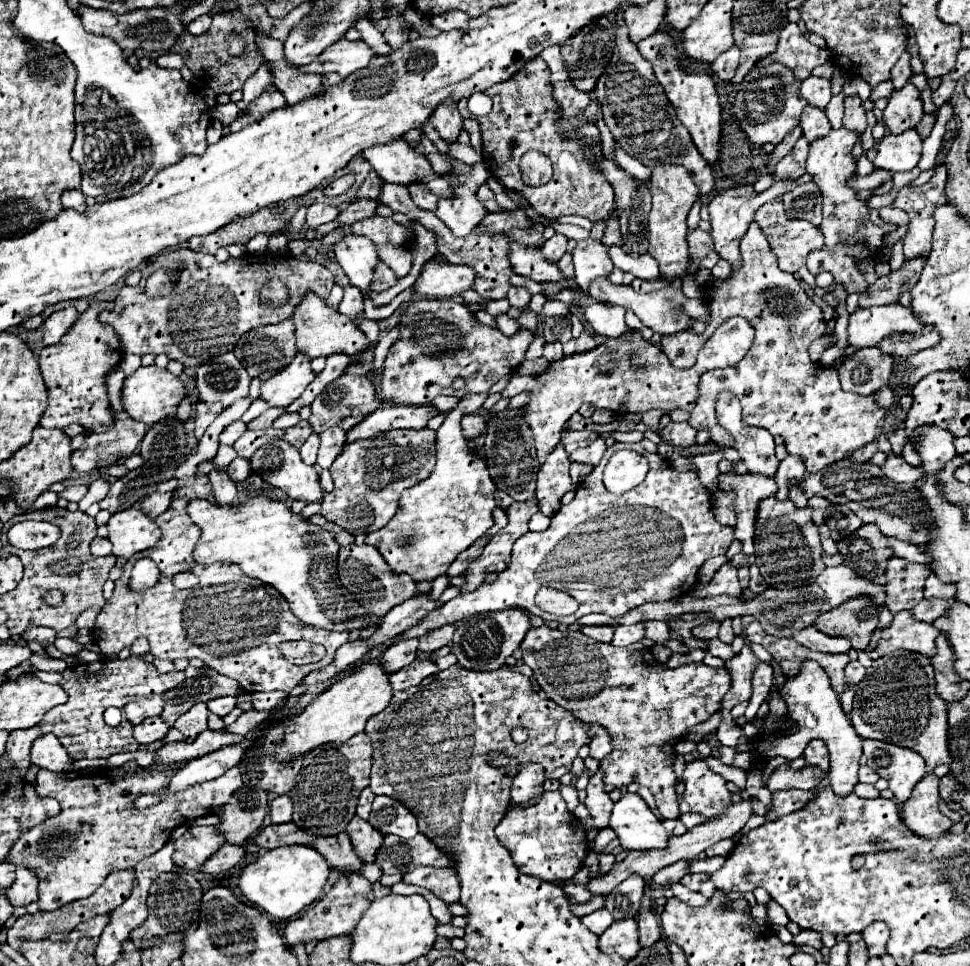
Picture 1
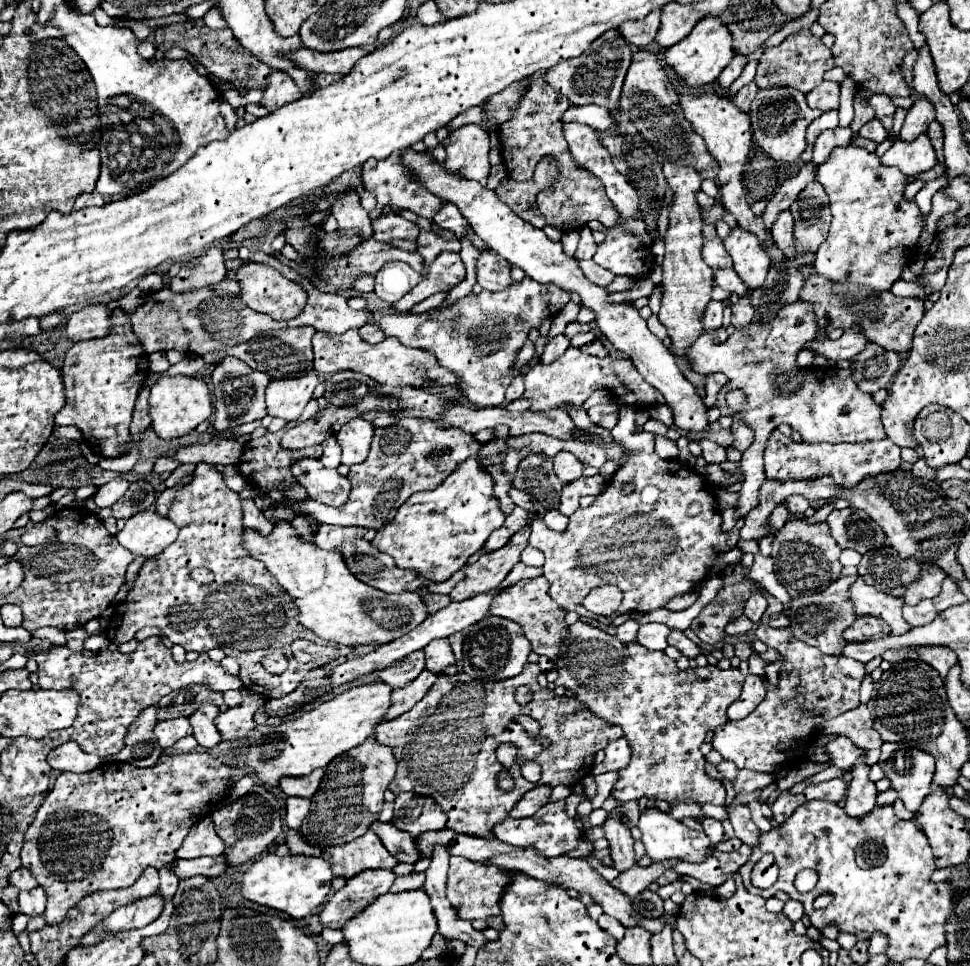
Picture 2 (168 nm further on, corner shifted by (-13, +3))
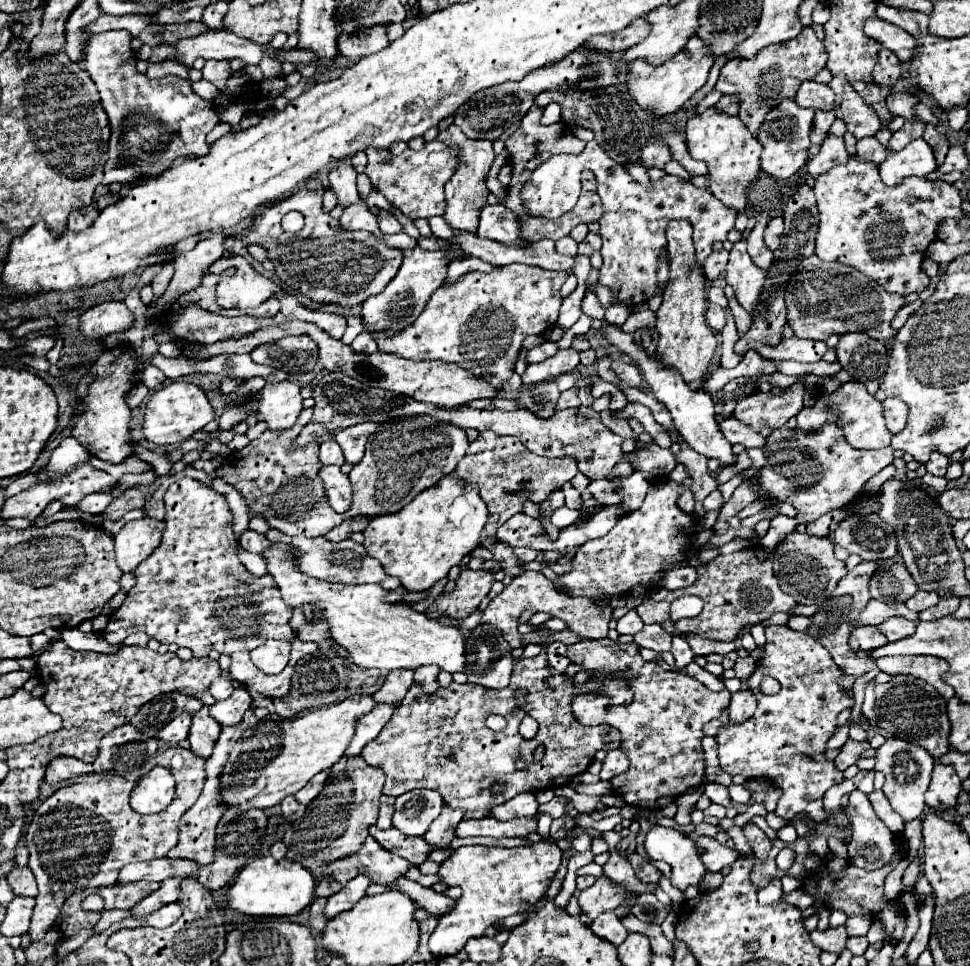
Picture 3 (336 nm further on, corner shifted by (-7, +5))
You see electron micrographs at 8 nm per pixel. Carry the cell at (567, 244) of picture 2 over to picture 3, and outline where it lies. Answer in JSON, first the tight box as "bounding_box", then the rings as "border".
{"bounding_box":[556,236,578,256],"border":[[[564,236],[562,240],[558,240],[558,242],[556,242],[556,248],[558,248],[558,252],[560,252],[560,254],[576,256],[576,248],[578,248],[578,244],[576,244],[576,240],[574,240],[572,236]]]}

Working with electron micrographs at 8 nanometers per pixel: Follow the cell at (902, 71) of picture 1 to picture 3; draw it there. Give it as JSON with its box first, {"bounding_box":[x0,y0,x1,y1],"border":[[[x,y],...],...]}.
{"bounding_box":[874,50,902,86],"border":[[[880,50],[878,64],[874,68],[874,82],[880,86],[894,86],[902,74],[900,60],[890,50]]]}

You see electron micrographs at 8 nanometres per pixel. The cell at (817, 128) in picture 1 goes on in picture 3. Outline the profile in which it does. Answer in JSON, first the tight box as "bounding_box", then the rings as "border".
{"bounding_box":[808,134,848,178],"border":[[[828,134],[826,140],[822,142],[820,150],[816,156],[812,156],[808,160],[808,172],[816,178],[818,174],[830,170],[832,166],[836,164],[842,164],[848,160],[848,152],[844,148],[844,140],[840,136],[834,136],[834,134]]]}

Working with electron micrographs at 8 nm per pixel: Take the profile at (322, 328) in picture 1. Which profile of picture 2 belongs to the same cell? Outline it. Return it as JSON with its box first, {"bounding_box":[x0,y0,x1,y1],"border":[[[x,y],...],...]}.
{"bounding_box":[312,330,460,388],"border":[[[348,330],[346,334],[316,332],[312,338],[312,348],[314,348],[314,370],[318,376],[330,376],[330,374],[336,374],[342,370],[352,370],[352,372],[366,374],[384,386],[424,388],[424,386],[432,386],[438,382],[440,386],[460,388],[458,376],[452,370],[442,368],[432,354],[428,354],[424,350],[400,346],[400,342],[396,342],[396,338],[386,338],[384,342],[372,346],[360,338],[358,330]]]}

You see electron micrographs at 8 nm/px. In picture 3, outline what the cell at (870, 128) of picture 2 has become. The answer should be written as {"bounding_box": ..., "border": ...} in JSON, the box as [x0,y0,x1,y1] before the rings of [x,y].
{"bounding_box":[856,136,888,166],"border":[[[866,136],[866,138],[860,138],[856,142],[856,154],[862,158],[862,160],[868,160],[868,162],[874,162],[876,166],[886,158],[888,150],[876,140],[876,136]]]}

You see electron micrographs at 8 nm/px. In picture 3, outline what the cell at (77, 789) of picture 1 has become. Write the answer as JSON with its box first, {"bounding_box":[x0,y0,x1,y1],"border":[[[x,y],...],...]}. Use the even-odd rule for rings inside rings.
{"bounding_box":[26,748,204,940],"border":[[[170,748],[170,750],[164,750],[164,752],[160,752],[160,754],[156,754],[156,758],[154,758],[154,762],[150,762],[150,764],[146,764],[144,766],[144,774],[142,774],[142,770],[138,768],[138,770],[130,770],[130,772],[102,772],[102,774],[98,774],[98,772],[92,772],[92,774],[86,774],[84,776],[84,780],[82,782],[78,782],[78,784],[72,784],[72,786],[64,786],[64,788],[58,788],[52,796],[48,796],[40,806],[38,806],[38,810],[34,812],[34,820],[30,822],[30,826],[28,826],[28,832],[26,832],[26,844],[28,844],[28,848],[30,848],[30,860],[28,860],[28,868],[34,872],[34,876],[36,876],[36,882],[38,882],[38,896],[36,896],[36,908],[34,908],[34,914],[32,914],[32,924],[30,924],[30,936],[32,936],[32,940],[40,940],[40,938],[44,938],[44,934],[54,926],[54,922],[56,922],[56,918],[58,918],[58,914],[60,914],[60,906],[64,904],[64,900],[68,898],[68,896],[72,896],[74,892],[78,892],[78,890],[84,890],[84,888],[96,888],[96,886],[114,886],[116,882],[118,882],[118,874],[120,874],[120,870],[126,866],[126,864],[132,864],[132,862],[146,862],[146,860],[154,860],[154,858],[164,858],[166,854],[168,854],[168,850],[170,848],[174,848],[174,844],[178,842],[178,822],[180,822],[180,818],[182,818],[182,814],[198,800],[198,796],[200,796],[200,792],[202,792],[202,786],[204,786],[204,760],[202,760],[202,756],[196,756],[190,748]],[[154,766],[164,766],[164,768],[168,768],[170,772],[172,772],[172,776],[174,776],[174,780],[176,780],[176,794],[174,794],[174,800],[172,800],[172,804],[166,808],[166,810],[162,810],[162,812],[158,812],[158,814],[150,814],[150,816],[142,816],[142,814],[138,814],[138,812],[134,812],[132,808],[130,808],[130,792],[138,786],[138,782],[140,782],[140,778],[144,776],[144,774],[148,774]]]}

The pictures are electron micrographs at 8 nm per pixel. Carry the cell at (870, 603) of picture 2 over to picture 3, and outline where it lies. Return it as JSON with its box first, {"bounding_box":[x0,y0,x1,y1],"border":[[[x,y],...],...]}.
{"bounding_box":[878,616,916,642],"border":[[[894,616],[894,618],[886,620],[886,622],[882,622],[882,624],[878,626],[878,630],[880,630],[890,642],[894,642],[894,640],[900,640],[900,638],[904,638],[904,636],[914,634],[916,622],[910,622],[910,620],[906,620],[906,618],[902,618],[902,616]]]}

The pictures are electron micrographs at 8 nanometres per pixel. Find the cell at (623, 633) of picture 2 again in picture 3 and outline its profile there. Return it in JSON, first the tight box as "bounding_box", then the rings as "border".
{"bounding_box":[618,610,644,636],"border":[[[636,610],[626,612],[620,620],[618,620],[618,634],[626,634],[626,636],[634,636],[640,628],[644,626],[644,622],[640,620],[640,616],[636,614]]]}

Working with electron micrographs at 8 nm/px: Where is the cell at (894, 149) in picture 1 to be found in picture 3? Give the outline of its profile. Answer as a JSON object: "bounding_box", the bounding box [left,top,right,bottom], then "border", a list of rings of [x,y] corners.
{"bounding_box":[880,138,936,186],"border":[[[918,138],[900,152],[888,152],[886,160],[880,164],[880,178],[886,186],[896,186],[906,176],[928,176],[934,170],[936,160],[932,148]]]}

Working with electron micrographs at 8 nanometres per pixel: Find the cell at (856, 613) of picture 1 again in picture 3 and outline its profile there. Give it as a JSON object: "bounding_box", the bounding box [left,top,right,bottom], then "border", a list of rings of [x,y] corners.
{"bounding_box":[850,626,888,650],"border":[[[856,626],[850,632],[850,648],[852,650],[874,650],[878,646],[888,644],[886,636],[878,632],[876,626]]]}

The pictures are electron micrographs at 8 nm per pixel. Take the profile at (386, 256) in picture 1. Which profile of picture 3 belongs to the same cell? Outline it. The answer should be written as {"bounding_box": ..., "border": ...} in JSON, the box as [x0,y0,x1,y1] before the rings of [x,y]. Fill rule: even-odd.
{"bounding_box":[242,180,402,306],"border":[[[310,180],[298,188],[290,198],[284,198],[276,206],[256,216],[254,224],[242,232],[246,244],[260,244],[268,250],[268,258],[274,260],[276,274],[282,282],[300,290],[304,296],[316,302],[334,302],[342,306],[354,306],[364,302],[372,294],[380,294],[386,284],[396,276],[402,252],[384,246],[374,236],[336,236],[340,232],[338,220],[322,214],[324,187],[318,180]],[[288,210],[298,210],[306,216],[304,228],[296,236],[288,236],[280,228],[280,220]]]}

